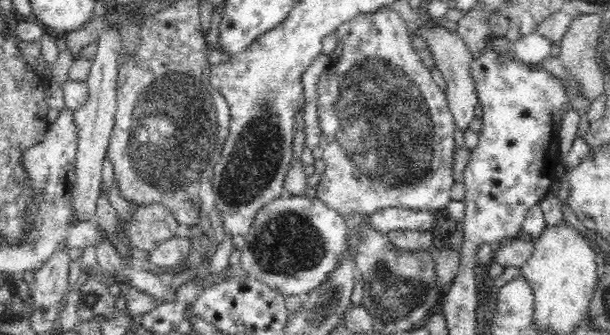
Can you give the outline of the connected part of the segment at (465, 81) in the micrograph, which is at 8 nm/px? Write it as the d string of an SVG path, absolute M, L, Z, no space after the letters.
M428 19L427 24L423 28L414 29L414 33L424 39L431 53L433 53L436 67L446 80L446 98L448 99L448 106L453 114L456 127L466 131L469 123L475 118L475 107L479 103L476 85L474 84L475 80L471 75L473 58L467 44L457 32L450 31Z

